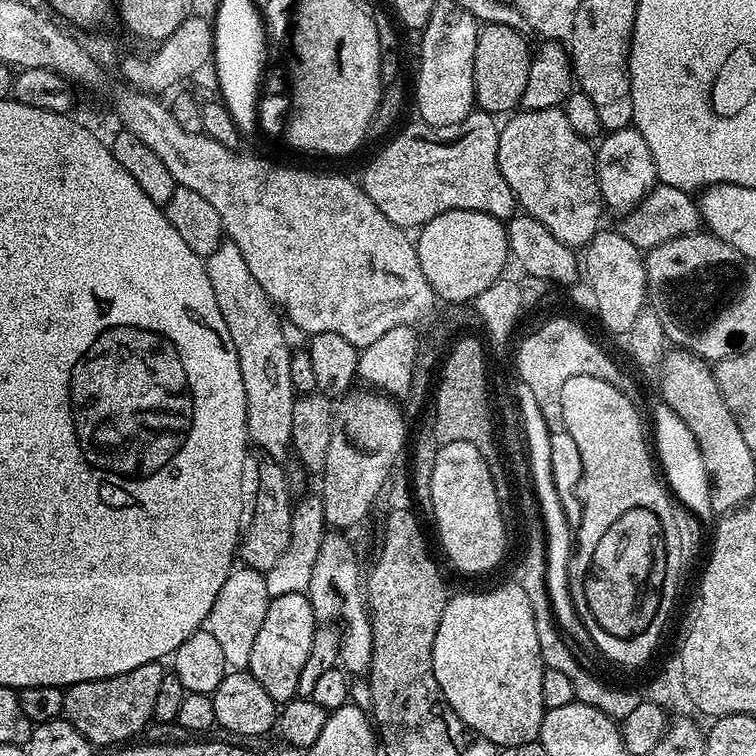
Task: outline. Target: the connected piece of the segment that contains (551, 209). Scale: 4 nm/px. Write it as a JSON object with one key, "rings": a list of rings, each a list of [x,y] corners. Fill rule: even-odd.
{"rings":[[[563,107],[547,108],[546,110],[530,110],[529,112],[523,110],[516,110],[507,117],[508,120],[499,125],[498,131],[500,137],[498,138],[498,166],[502,170],[502,178],[506,178],[506,182],[510,182],[510,190],[514,190],[516,195],[517,205],[527,215],[534,217],[538,222],[542,222],[542,226],[546,226],[546,230],[550,230],[550,234],[554,234],[554,238],[558,238],[558,242],[569,244],[574,250],[583,249],[594,238],[596,232],[601,231],[602,224],[600,224],[600,215],[606,212],[606,205],[601,199],[599,178],[596,174],[596,153],[593,145],[584,137],[574,130],[574,126],[570,126],[570,122],[566,122],[566,114]]]}

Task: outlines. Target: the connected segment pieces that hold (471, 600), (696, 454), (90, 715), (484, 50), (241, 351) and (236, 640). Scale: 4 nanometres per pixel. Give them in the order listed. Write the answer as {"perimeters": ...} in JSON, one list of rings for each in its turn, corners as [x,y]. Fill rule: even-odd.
{"perimeters":[[[[519,583],[504,584],[501,588],[492,588],[489,592],[464,592],[461,596],[453,595],[449,599],[446,610],[442,610],[442,622],[438,622],[438,634],[434,634],[434,678],[438,678],[438,686],[442,690],[445,702],[456,711],[458,718],[467,728],[472,728],[482,738],[495,744],[497,749],[513,748],[523,744],[534,744],[540,739],[540,727],[545,714],[542,702],[542,674],[544,673],[544,659],[538,646],[538,626],[534,626],[534,606],[530,606],[530,598],[526,590],[522,590]]],[[[655,399],[652,406],[654,420],[654,450],[663,474],[665,483],[673,497],[680,501],[700,520],[708,522],[715,517],[712,508],[712,492],[709,490],[709,476],[702,459],[702,452],[698,449],[698,442],[685,422],[675,414],[674,410],[666,406],[661,399]]],[[[157,662],[138,666],[138,670],[126,670],[126,674],[114,674],[114,678],[71,684],[64,689],[63,719],[72,724],[74,730],[78,730],[78,734],[86,737],[93,746],[123,745],[136,738],[131,736],[139,732],[141,735],[153,723],[154,701],[158,699],[158,685],[162,683],[165,674],[165,665]]],[[[485,24],[479,29],[474,49],[475,107],[479,111],[508,114],[519,105],[532,61],[532,52],[524,39],[525,33],[516,32],[510,26]]],[[[221,242],[218,250],[206,257],[206,274],[210,278],[210,286],[214,286],[218,310],[222,310],[226,330],[230,330],[230,338],[238,354],[242,386],[246,386],[246,418],[251,443],[255,447],[257,444],[265,457],[284,462],[290,456],[292,447],[290,414],[294,410],[294,393],[290,382],[293,349],[288,348],[288,340],[284,337],[285,325],[281,313],[262,286],[258,286],[254,274],[250,274],[250,266],[246,266],[242,250],[238,250],[238,246],[231,242]]],[[[233,567],[218,598],[214,598],[214,606],[210,606],[206,631],[214,634],[214,639],[222,645],[222,658],[226,658],[229,669],[247,669],[254,642],[258,639],[258,630],[262,630],[262,622],[266,622],[266,610],[272,596],[267,592],[264,575],[253,568]]]]}

